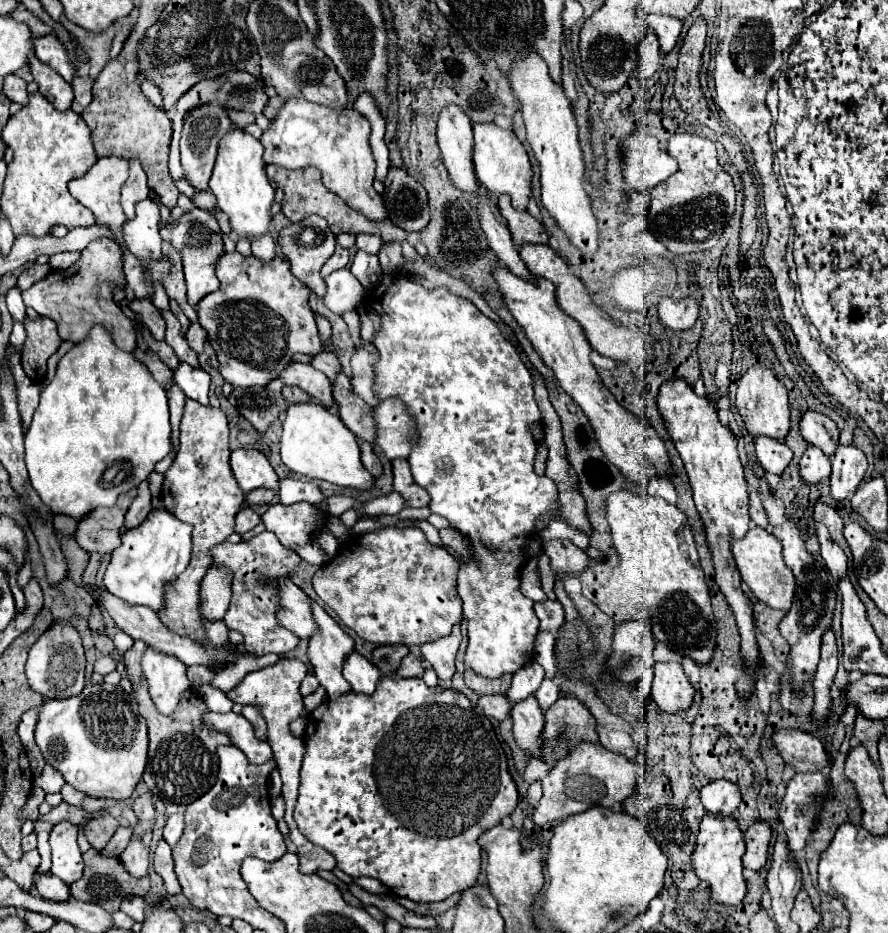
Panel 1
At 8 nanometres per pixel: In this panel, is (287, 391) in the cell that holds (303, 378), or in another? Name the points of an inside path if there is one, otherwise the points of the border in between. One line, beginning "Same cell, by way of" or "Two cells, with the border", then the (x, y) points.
Two cells, with the border (283, 385), (300, 388), (300, 390), (303, 390), (309, 397), (311, 397), (312, 400)

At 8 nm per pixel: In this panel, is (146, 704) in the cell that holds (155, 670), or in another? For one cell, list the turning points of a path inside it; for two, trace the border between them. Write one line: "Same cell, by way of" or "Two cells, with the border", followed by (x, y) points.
Two cells, with the border (149, 647), (142, 658), (141, 665), (145, 679), (148, 681), (150, 696), (156, 708), (162, 714), (166, 716), (171, 716), (172, 714)

